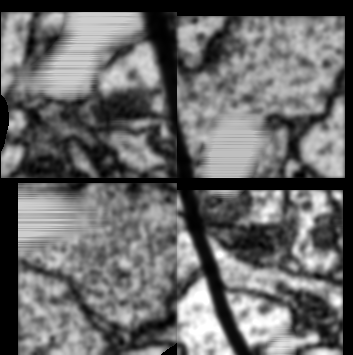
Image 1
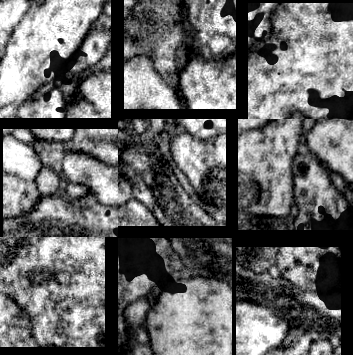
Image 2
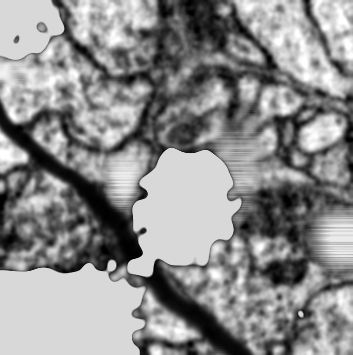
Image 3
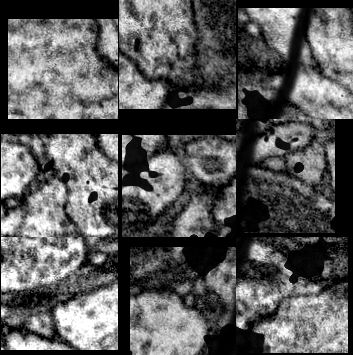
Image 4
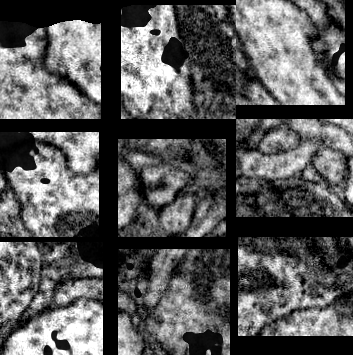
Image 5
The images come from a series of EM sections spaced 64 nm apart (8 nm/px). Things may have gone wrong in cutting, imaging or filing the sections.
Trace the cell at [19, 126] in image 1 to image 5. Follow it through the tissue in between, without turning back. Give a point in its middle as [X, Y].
[254, 164]

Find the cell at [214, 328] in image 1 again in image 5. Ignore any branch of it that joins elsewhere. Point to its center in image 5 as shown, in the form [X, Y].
[83, 349]

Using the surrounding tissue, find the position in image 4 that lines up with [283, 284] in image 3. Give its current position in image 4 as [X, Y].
[257, 284]

